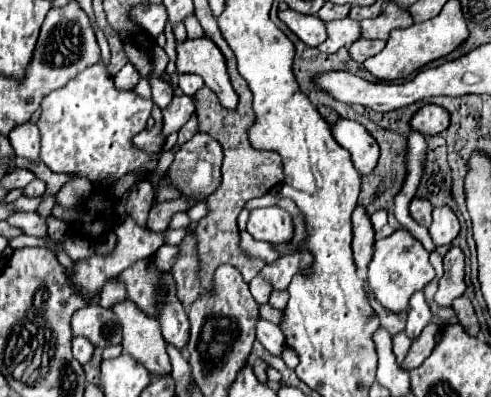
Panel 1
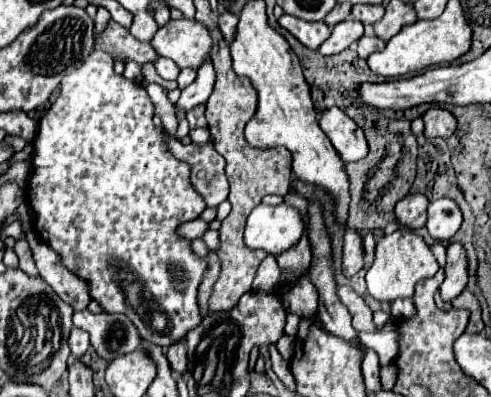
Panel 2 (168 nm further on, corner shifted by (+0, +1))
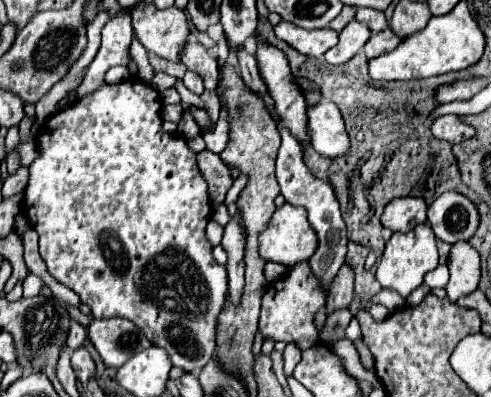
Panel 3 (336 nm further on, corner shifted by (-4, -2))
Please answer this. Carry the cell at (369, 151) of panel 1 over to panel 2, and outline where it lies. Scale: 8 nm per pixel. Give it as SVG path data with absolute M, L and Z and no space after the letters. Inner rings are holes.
M338 107L326 109L320 115L320 127L346 163L360 161L368 155L370 149L364 131Z

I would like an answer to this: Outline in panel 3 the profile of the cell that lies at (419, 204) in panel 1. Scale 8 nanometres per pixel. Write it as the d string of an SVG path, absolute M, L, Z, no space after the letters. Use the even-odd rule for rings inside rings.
M414 196L394 198L386 204L380 222L392 232L410 232L416 224L426 222L426 202Z

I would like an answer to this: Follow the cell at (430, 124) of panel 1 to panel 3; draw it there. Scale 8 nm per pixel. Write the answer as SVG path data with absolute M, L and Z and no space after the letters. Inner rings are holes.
M438 116L432 122L432 134L434 138L446 140L450 144L460 144L464 140L470 140L470 136L474 136L474 128L470 128L470 124L462 122L458 116Z

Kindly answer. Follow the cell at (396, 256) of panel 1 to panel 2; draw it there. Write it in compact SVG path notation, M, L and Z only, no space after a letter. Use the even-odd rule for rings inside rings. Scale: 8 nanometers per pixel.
M398 229L392 235L384 235L376 243L376 259L366 273L368 293L378 301L392 303L400 297L412 297L414 289L420 281L430 279L436 275L440 265L436 263L430 247L424 243L422 237L412 233L410 229Z

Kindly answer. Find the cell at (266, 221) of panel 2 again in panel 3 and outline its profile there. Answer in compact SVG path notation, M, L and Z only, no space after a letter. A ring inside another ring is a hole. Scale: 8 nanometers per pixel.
M292 204L276 208L268 228L260 234L260 256L284 266L308 260L318 248L318 236L312 230L306 210Z

